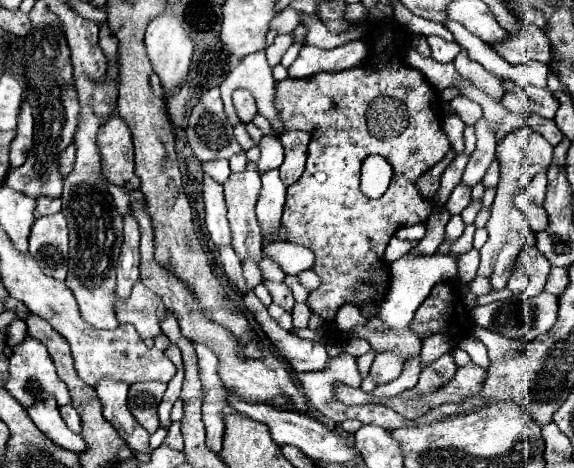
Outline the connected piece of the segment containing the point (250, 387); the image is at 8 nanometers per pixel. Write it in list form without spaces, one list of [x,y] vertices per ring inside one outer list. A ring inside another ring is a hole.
[[[136,202],[132,204],[132,216],[136,218],[138,226],[140,226],[140,254],[142,254],[142,264],[140,264],[140,280],[144,286],[148,286],[152,292],[156,292],[160,298],[162,298],[162,304],[166,306],[166,310],[178,320],[180,324],[180,330],[182,334],[192,340],[192,342],[200,342],[200,344],[206,344],[208,348],[212,348],[212,352],[216,354],[218,358],[218,376],[220,380],[224,382],[226,388],[234,390],[240,398],[244,400],[260,400],[260,402],[268,402],[272,400],[274,406],[284,406],[288,404],[286,400],[292,402],[294,410],[296,412],[312,412],[306,398],[302,396],[302,392],[296,388],[296,384],[292,382],[288,370],[284,368],[284,362],[276,360],[268,346],[262,344],[262,358],[260,360],[244,360],[238,356],[238,350],[240,350],[240,340],[236,340],[226,328],[222,328],[220,324],[214,324],[210,320],[204,320],[204,314],[196,308],[196,300],[192,296],[192,292],[188,290],[188,286],[184,282],[180,282],[172,272],[168,272],[166,268],[158,266],[156,260],[154,260],[154,230],[152,230],[152,222],[150,222],[150,216],[144,208],[144,204]]]

